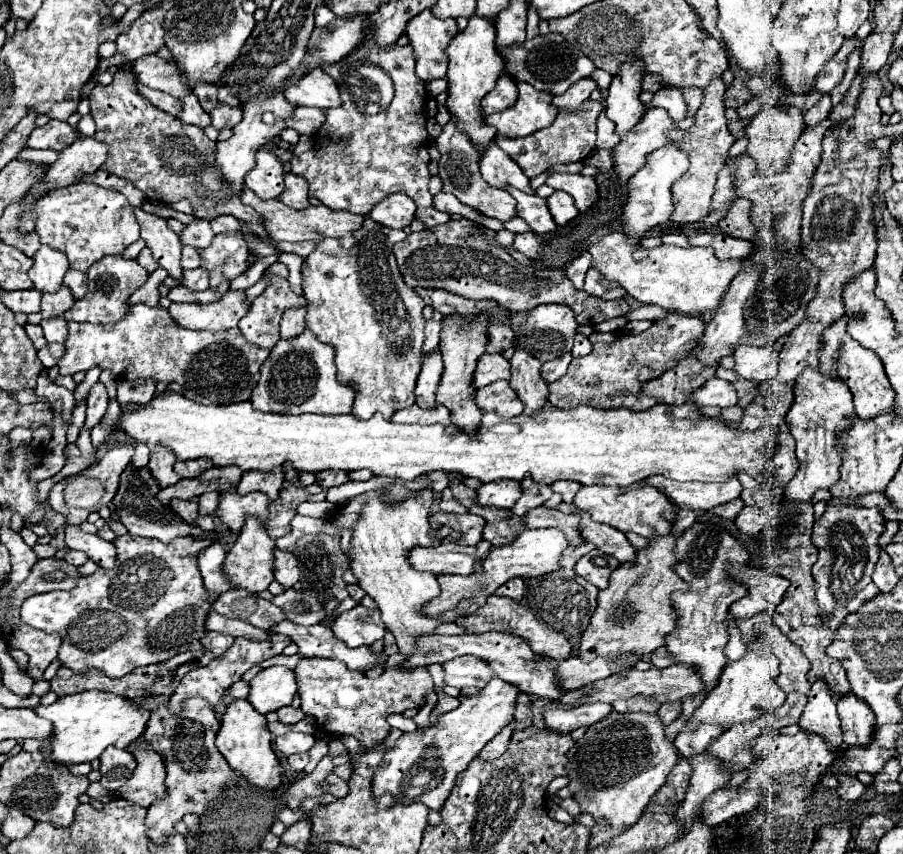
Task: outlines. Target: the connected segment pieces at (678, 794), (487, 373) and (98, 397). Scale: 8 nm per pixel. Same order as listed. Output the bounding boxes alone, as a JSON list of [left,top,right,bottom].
[[654,758,690,804],[474,352,510,388],[84,382,108,430]]

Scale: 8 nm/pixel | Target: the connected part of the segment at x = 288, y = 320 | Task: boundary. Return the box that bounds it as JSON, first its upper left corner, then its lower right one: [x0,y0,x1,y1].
[280,306,306,338]

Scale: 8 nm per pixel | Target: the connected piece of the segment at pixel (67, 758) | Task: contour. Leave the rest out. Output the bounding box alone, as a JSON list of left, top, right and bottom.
[36,690,150,766]

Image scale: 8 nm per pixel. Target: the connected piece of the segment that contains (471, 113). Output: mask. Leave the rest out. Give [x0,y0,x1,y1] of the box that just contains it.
[446,14,504,144]

